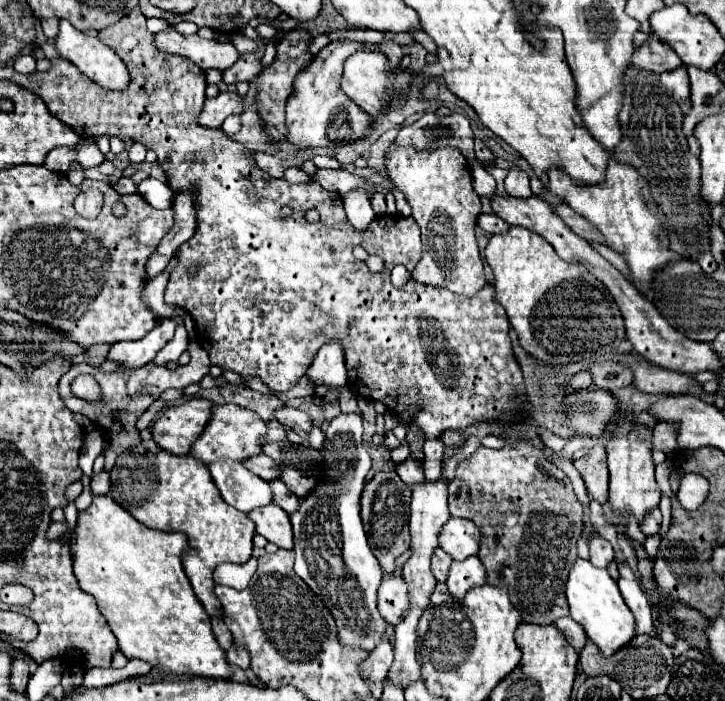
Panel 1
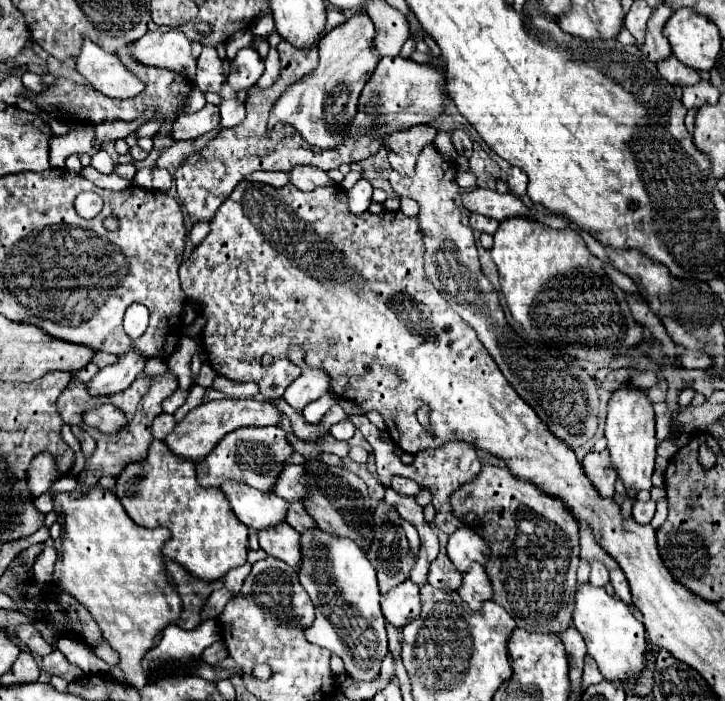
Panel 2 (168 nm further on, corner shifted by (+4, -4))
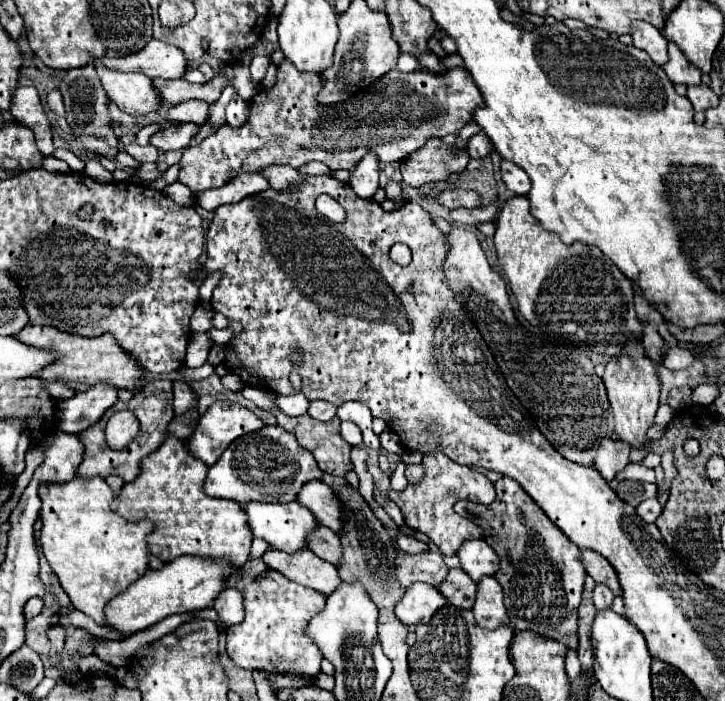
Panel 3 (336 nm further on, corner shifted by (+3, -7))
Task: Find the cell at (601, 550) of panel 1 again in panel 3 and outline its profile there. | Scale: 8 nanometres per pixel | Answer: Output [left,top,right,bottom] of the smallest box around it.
[593,584,615,610]

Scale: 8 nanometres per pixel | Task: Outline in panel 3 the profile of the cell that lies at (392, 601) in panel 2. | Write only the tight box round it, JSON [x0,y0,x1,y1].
[395,584,445,626]

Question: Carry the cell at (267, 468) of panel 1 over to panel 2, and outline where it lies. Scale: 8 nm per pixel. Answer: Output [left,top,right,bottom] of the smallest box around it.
[272,465,308,501]

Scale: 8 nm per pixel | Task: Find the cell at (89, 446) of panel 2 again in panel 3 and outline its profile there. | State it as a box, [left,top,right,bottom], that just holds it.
[57,384,117,434]

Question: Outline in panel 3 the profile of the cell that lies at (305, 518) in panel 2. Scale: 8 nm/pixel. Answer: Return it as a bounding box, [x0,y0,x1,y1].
[309,526,341,566]

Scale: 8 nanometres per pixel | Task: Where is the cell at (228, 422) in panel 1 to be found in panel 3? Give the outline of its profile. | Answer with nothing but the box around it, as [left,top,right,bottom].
[203,426,321,504]

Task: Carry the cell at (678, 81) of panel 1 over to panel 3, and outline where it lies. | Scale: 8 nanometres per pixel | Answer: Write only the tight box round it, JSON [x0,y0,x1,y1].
[663,42,701,86]

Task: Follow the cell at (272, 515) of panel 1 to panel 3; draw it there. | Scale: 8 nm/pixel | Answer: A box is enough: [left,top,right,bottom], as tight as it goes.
[263,550,341,596]

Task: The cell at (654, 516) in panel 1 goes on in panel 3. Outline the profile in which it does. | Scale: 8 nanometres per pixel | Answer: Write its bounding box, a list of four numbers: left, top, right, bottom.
[637,498,661,522]

